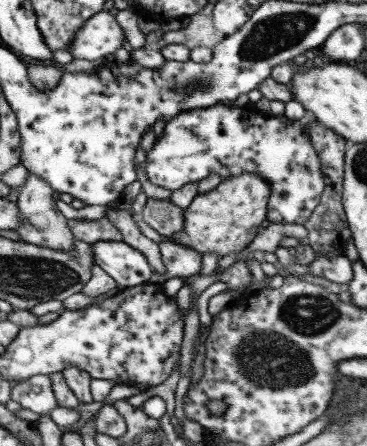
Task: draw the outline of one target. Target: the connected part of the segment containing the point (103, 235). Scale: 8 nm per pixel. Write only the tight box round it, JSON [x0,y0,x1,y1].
[69,216,123,244]

